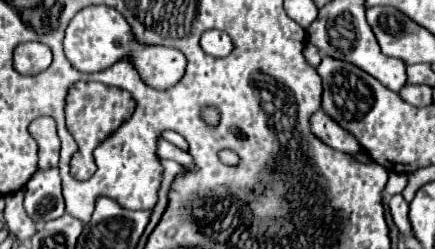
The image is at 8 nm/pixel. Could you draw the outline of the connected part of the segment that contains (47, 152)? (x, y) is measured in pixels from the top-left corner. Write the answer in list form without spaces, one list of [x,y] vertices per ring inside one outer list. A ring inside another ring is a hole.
[[[40,116],[32,120],[30,134],[38,144],[38,170],[56,168],[58,166],[58,152],[60,152],[60,138],[56,132],[56,122],[50,116]]]

